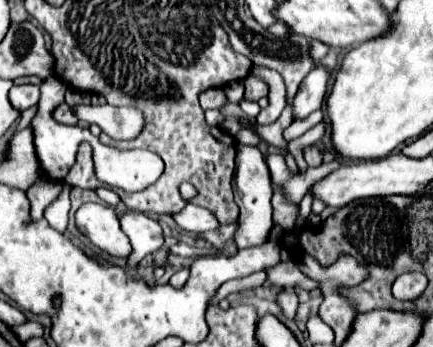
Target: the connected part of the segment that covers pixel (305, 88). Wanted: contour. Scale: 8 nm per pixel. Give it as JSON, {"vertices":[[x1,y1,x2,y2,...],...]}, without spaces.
{"vertices":[[316,64,312,72,306,76,306,80,300,84,300,90,294,98,294,112,296,118,306,118,314,110,322,108,326,92,328,92,328,80,330,80,330,70,322,64]]}

